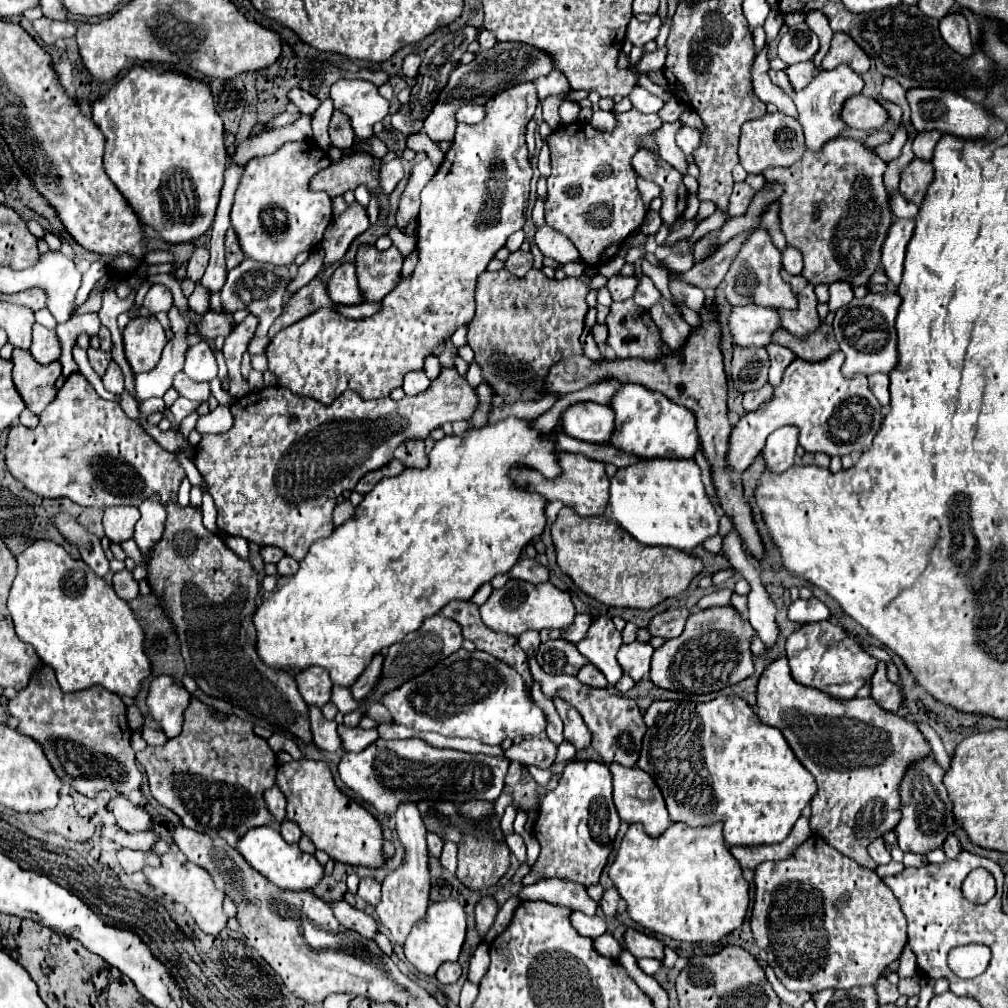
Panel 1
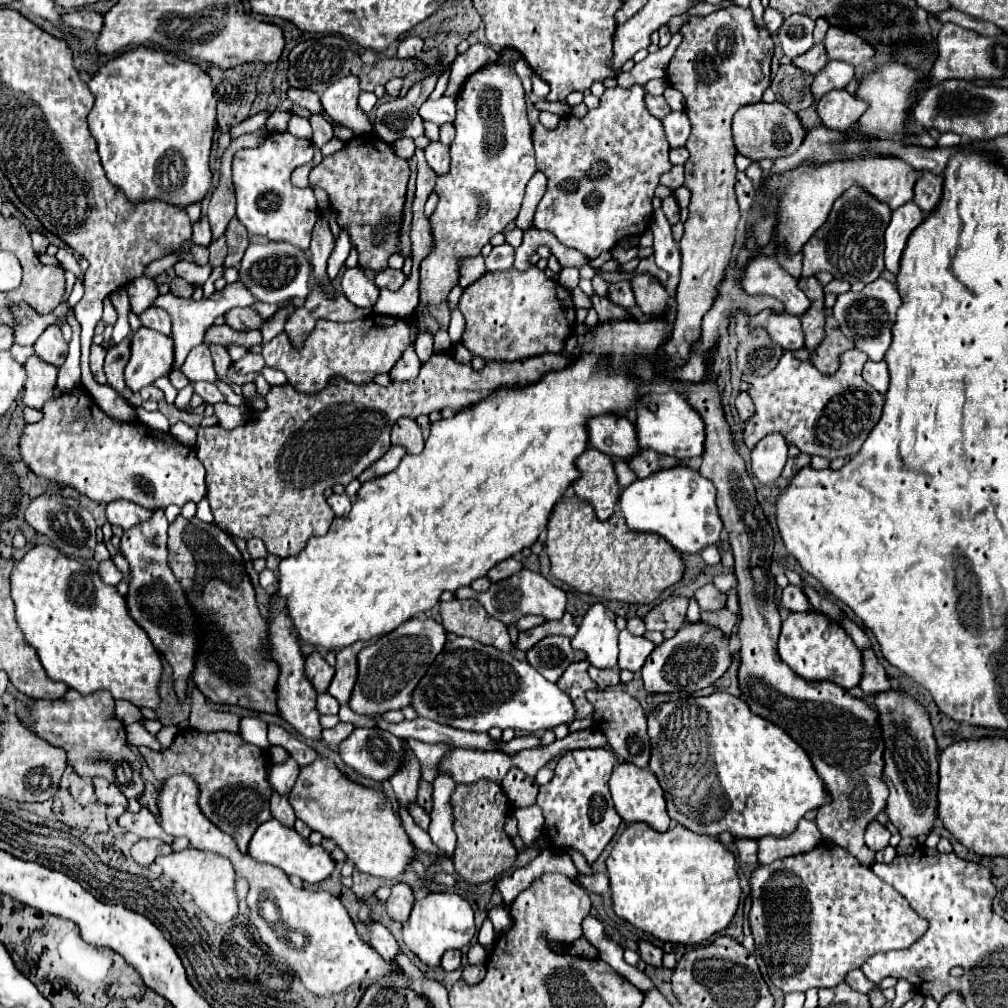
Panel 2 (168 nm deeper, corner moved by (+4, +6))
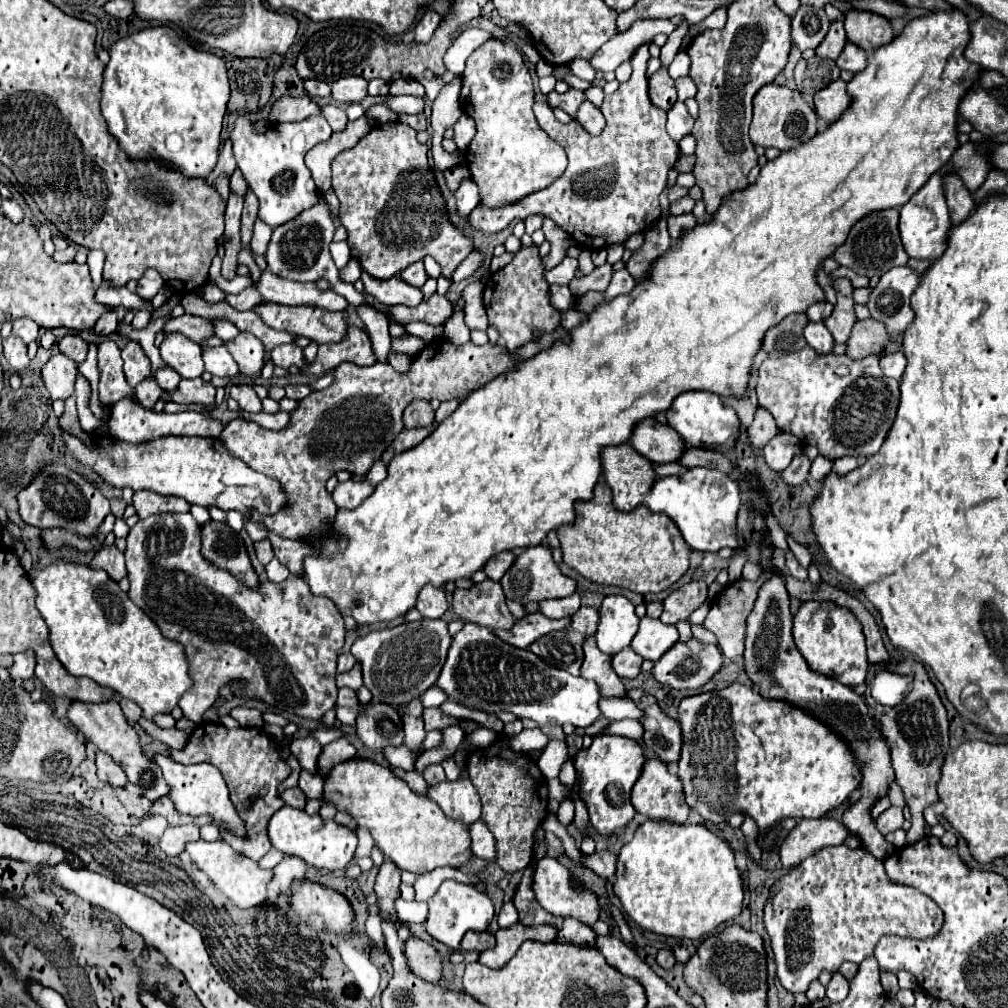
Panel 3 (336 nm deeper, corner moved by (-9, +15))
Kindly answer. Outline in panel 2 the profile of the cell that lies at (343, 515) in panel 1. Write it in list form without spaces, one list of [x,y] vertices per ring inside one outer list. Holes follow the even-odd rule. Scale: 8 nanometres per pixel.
[[[332,494],[328,498],[328,504],[336,516],[346,516],[350,512],[350,498],[346,494]]]

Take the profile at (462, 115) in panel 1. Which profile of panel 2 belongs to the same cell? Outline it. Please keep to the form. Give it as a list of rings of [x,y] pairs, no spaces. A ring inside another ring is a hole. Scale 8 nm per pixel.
[[[442,96],[440,100],[428,100],[420,106],[420,116],[424,120],[432,120],[438,126],[446,122],[454,122],[454,114],[456,114],[456,106],[452,96]]]

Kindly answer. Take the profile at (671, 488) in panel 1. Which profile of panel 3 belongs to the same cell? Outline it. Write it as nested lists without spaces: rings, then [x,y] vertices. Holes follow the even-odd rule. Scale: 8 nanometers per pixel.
[[[695,467],[683,475],[657,479],[651,487],[651,493],[645,495],[643,505],[647,505],[651,511],[661,511],[671,517],[693,551],[715,553],[723,547],[739,547],[737,511],[741,507],[741,495],[737,483],[727,473],[721,473],[717,469]]]

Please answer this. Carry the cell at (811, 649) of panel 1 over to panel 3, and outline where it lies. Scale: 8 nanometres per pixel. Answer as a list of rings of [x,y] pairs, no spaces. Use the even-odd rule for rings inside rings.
[[[807,601],[793,617],[793,637],[797,649],[809,663],[811,671],[821,673],[825,677],[837,677],[839,683],[847,687],[865,683],[869,669],[869,661],[865,653],[865,637],[857,617],[851,611],[831,601],[821,601],[821,603]]]

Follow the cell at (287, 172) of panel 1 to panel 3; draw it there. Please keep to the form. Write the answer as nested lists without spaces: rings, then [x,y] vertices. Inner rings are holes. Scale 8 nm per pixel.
[[[247,115],[237,117],[229,135],[233,143],[233,155],[245,181],[259,199],[259,217],[267,225],[279,227],[317,203],[317,187],[303,157],[311,147],[327,141],[329,137],[331,127],[323,115],[313,115],[297,123],[281,123],[273,129],[267,129],[265,133],[257,133],[253,129],[253,121]]]

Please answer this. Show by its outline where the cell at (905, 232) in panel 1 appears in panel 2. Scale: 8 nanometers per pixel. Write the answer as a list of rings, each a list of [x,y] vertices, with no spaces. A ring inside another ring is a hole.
[[[906,202],[904,206],[900,206],[898,210],[892,212],[892,222],[884,234],[886,268],[892,274],[898,274],[900,256],[902,256],[902,250],[906,246],[906,240],[922,220],[924,220],[924,212],[914,202]]]

